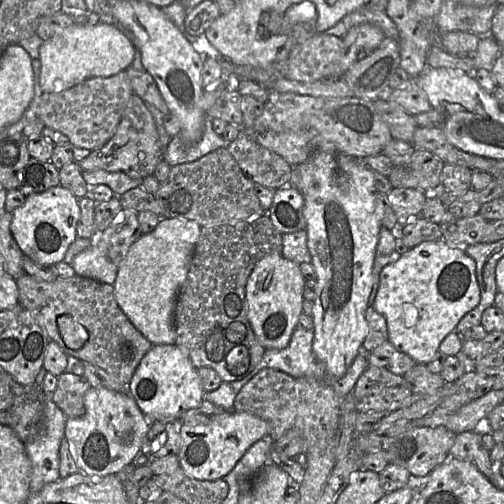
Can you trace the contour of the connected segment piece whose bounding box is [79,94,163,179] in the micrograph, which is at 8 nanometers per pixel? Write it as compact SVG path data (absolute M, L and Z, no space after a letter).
M133 94L126 104L113 137L103 147L91 151L88 157L79 162L79 166L82 171L122 172L132 178L144 179L153 175L161 159L163 159L163 149L154 118L145 102Z

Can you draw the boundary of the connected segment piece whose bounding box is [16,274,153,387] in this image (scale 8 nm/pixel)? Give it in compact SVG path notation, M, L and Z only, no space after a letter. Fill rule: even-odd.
M23 274L16 279L19 304L30 311L37 324L68 355L87 361L115 376L128 387L135 370L153 344L139 332L119 307L114 285L75 275L72 278L57 278L52 282ZM70 315L88 331L88 341L79 349L69 348L59 333L57 318Z

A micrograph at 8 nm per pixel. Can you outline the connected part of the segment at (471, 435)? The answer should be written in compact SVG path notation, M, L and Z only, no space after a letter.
M465 431L457 434L450 449L450 457L468 461L488 479L493 472L493 462L490 452L482 443L482 435L475 431Z

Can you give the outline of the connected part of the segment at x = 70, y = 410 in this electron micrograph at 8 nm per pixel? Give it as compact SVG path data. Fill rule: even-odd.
M63 372L58 377L55 391L51 395L53 402L67 415L75 418L84 414L84 395L91 388L84 375Z

